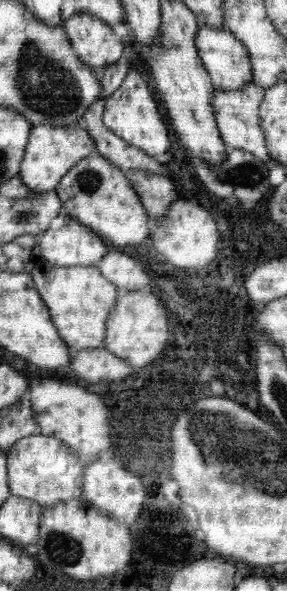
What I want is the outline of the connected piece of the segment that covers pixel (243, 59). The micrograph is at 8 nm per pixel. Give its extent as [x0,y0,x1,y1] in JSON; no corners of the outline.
[195,26,253,90]

